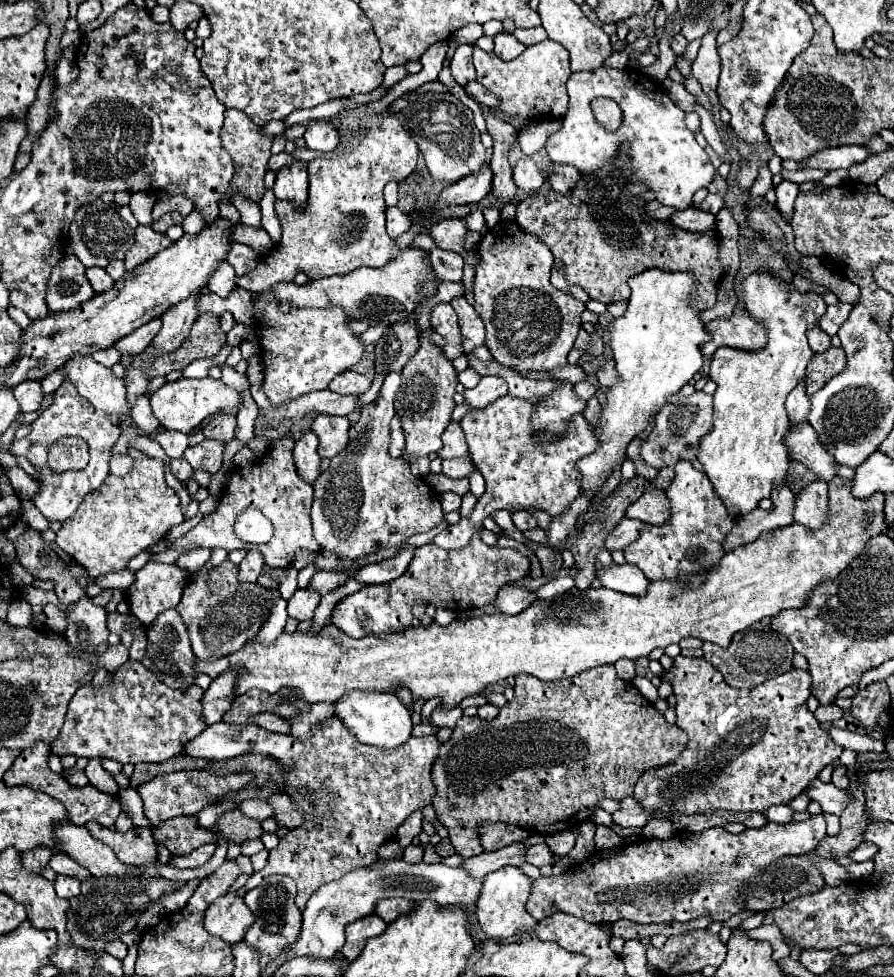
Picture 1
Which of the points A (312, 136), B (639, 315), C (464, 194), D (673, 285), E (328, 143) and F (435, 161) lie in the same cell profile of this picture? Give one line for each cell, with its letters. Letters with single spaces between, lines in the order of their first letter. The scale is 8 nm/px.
A E
B D
C
F

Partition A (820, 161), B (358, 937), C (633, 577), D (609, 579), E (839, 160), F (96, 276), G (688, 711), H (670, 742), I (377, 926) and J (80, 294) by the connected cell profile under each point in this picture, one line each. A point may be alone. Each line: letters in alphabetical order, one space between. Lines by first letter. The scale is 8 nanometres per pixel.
A E
B I
C D
F
G
H
J

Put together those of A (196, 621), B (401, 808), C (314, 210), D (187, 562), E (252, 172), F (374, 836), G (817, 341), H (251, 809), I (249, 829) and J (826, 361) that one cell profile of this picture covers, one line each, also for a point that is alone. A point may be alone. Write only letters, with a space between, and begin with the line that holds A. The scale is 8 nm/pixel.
A
B F
C
D
E
G
H
I
J

